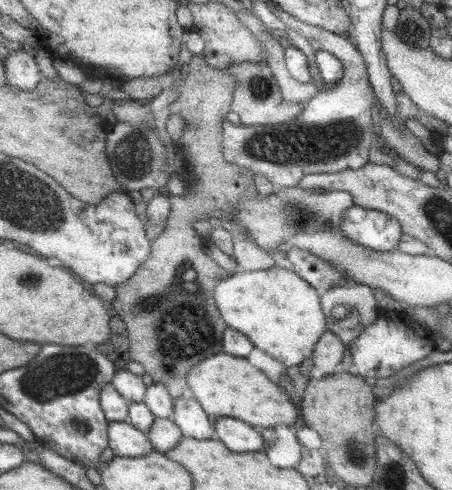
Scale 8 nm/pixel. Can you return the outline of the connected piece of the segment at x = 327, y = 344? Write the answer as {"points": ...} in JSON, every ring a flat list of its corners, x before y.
{"points":[[330,330,324,331,313,351,315,367,330,375,340,370,342,357,344,357,344,342]]}

